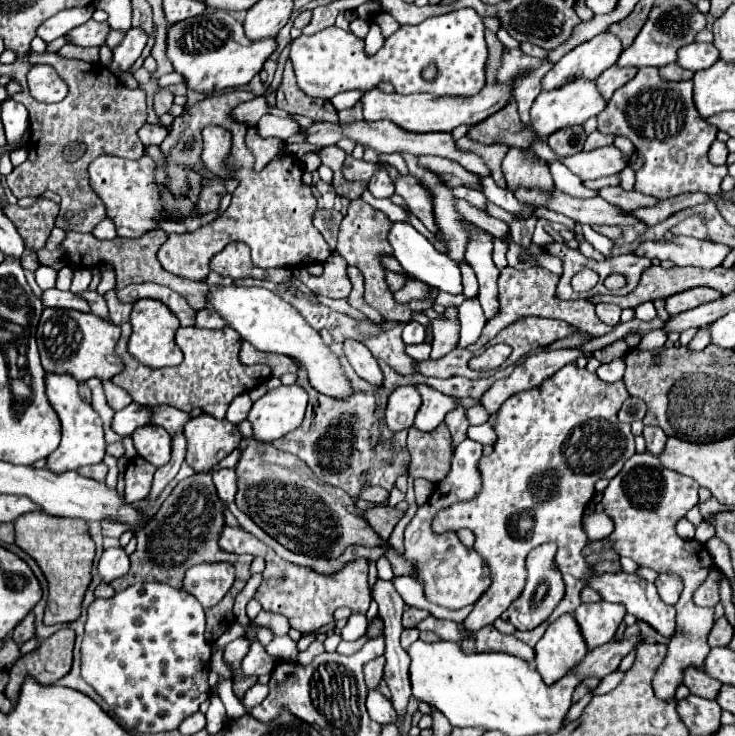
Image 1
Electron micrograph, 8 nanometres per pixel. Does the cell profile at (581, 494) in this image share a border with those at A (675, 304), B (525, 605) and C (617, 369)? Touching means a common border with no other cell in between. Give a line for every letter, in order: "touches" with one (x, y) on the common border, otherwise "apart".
A: apart
B: touches (525, 570)
C: touches (606, 381)

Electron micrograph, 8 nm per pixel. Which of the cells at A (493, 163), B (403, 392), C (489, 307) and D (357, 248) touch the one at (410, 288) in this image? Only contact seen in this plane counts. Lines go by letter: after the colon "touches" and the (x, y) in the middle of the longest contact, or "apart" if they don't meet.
A: apart
B: apart
C: apart
D: touches (412, 300)

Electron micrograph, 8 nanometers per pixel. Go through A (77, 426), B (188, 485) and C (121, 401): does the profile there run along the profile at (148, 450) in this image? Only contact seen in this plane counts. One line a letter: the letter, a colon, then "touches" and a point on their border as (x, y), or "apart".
A: apart
B: apart
C: apart

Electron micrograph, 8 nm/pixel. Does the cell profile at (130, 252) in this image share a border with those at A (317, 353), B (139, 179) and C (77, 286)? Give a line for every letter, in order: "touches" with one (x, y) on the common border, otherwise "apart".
A: touches (205, 292)
B: touches (135, 237)
C: touches (81, 267)

